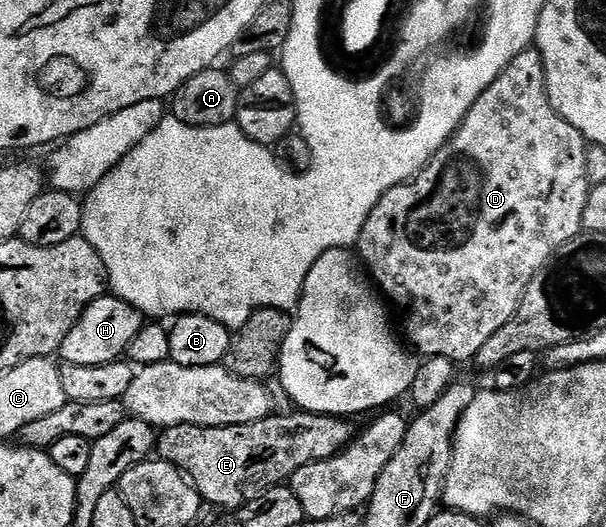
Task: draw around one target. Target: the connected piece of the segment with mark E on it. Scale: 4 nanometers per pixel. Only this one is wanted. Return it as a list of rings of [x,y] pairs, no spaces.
[[[310,411],[273,413],[262,421],[229,427],[203,427],[202,425],[174,425],[163,428],[156,441],[155,454],[165,463],[184,472],[198,489],[201,500],[212,503],[217,509],[251,504],[272,487],[287,484],[298,469],[307,463],[326,461],[348,447],[358,434],[353,420],[339,415],[314,415]]]

